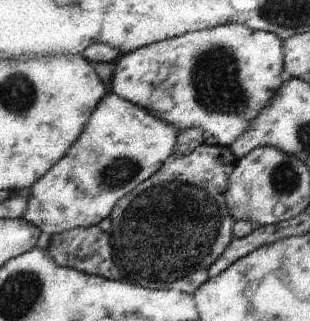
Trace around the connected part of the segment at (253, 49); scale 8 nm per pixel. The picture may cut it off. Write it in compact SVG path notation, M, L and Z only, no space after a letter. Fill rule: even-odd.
M231 23L190 32L123 54L114 68L109 82L111 90L118 97L143 107L166 123L173 124L179 131L200 128L207 136L215 137L219 146L224 147L230 147L248 129L250 122L270 103L286 78L282 40L273 33L251 30L246 26ZM153 91L159 91L163 95L169 93L173 101L171 111L160 114L155 109L159 105L167 107L167 97L163 101L157 101Z

